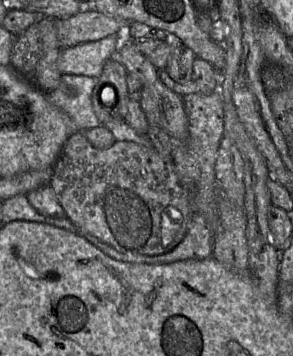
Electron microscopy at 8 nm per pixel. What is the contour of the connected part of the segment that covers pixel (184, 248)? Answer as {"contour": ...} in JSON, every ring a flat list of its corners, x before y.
{"contour":[[195,214,192,216,187,233,181,242,171,251,161,255,125,254,101,242,91,234,84,235,84,239,117,261,130,264,169,264,192,259,201,260,212,256,214,236,205,217,201,214]]}

